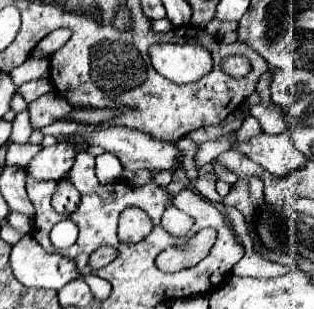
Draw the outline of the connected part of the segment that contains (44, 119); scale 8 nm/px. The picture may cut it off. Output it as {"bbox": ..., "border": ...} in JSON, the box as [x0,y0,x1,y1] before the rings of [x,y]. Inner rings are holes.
{"bbox":[29,91,73,129],"border":[[[51,91],[51,93],[45,93],[39,99],[35,99],[29,105],[29,111],[31,111],[31,127],[43,129],[43,127],[55,123],[59,117],[73,111],[73,105],[61,93]]]}

